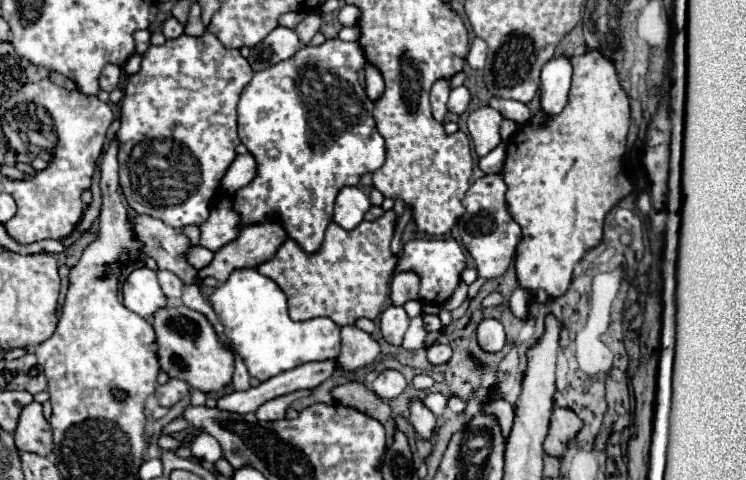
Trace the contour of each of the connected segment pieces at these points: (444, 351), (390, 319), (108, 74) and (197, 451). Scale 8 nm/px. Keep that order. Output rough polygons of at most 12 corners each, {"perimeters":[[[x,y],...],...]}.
{"perimeters":[[[433,344],[427,348],[431,364],[449,362],[453,350],[449,344]],[[389,306],[381,314],[381,332],[399,346],[411,318],[403,306]],[[107,64],[101,72],[101,90],[117,86],[121,68]],[[201,432],[193,436],[195,458],[217,462],[223,456],[217,440]]]}

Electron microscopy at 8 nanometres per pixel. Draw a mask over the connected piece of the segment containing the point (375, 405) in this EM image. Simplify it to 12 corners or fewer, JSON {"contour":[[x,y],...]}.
{"contour":[[347,382],[331,390],[343,406],[355,408],[383,424],[387,446],[395,420],[389,402],[363,382]]}

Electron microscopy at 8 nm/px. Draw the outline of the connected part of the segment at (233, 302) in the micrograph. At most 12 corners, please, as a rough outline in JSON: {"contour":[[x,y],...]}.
{"contour":[[253,268],[211,294],[225,336],[259,382],[339,356],[331,318],[293,322]]}

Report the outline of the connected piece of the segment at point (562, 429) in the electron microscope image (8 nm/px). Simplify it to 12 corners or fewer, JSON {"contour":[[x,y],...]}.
{"contour":[[555,408],[545,452],[563,456],[583,422],[573,410]]}

